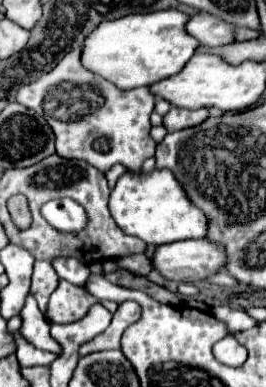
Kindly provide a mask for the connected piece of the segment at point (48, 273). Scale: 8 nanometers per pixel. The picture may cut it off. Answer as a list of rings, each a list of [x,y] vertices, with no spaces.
[[[37,260],[35,270],[33,270],[33,278],[31,278],[31,292],[33,292],[33,296],[39,304],[39,310],[43,314],[47,310],[47,298],[57,288],[57,282],[59,282],[59,276],[55,274],[53,266],[49,262]]]

